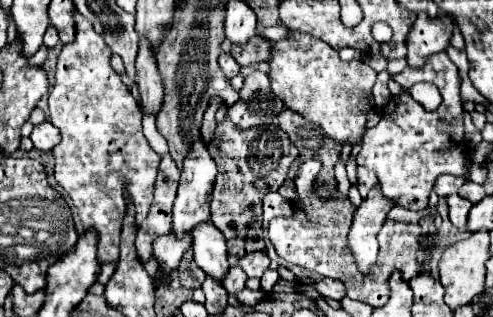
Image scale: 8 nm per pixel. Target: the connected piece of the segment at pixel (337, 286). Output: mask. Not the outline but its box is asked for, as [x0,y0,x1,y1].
[315,277,345,300]

